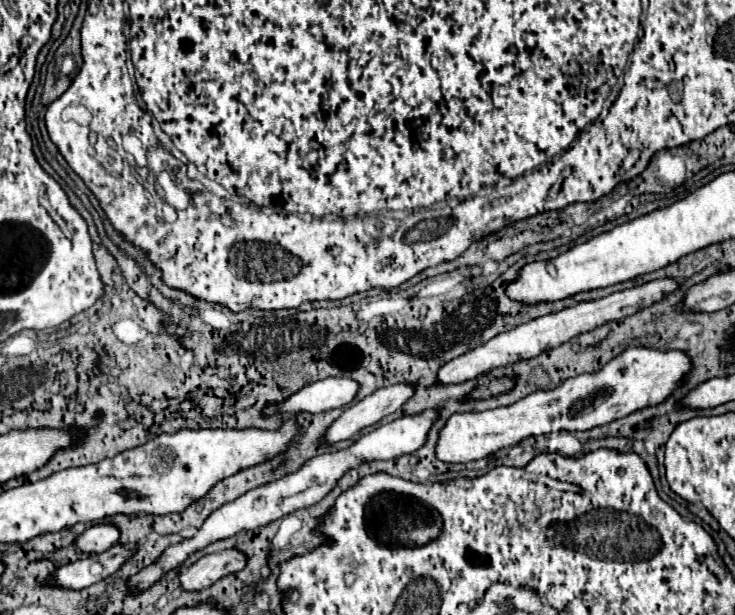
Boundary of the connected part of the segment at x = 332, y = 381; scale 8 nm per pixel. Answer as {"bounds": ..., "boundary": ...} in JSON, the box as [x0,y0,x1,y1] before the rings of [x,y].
{"bounds":[264,378,358,416],"boundary":[[[324,378],[316,384],[308,384],[290,398],[286,398],[282,404],[268,406],[264,412],[284,412],[288,416],[294,416],[296,412],[326,412],[332,408],[342,408],[348,406],[356,394],[358,394],[358,384],[352,378]]]}

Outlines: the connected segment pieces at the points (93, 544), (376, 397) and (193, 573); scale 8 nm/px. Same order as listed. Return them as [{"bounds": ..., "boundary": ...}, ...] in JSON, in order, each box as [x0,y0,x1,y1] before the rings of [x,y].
[{"bounds":[76,524,120,554],"boundary":[[[96,524],[76,538],[76,548],[84,554],[100,554],[110,546],[114,546],[118,538],[120,538],[120,532],[114,526]]]},{"bounds":[324,382,414,444],"boundary":[[[406,382],[376,390],[362,402],[348,406],[342,412],[342,416],[332,422],[324,440],[328,444],[334,444],[334,442],[348,440],[348,438],[356,436],[360,430],[380,422],[384,416],[398,412],[404,406],[404,402],[410,400],[412,392],[414,392],[412,384],[406,384]]]},{"bounds":[180,550,246,590],"boundary":[[[222,550],[218,554],[202,556],[198,562],[194,562],[190,568],[180,572],[180,586],[184,590],[202,590],[212,586],[222,576],[234,574],[246,566],[246,556],[236,550]]]}]

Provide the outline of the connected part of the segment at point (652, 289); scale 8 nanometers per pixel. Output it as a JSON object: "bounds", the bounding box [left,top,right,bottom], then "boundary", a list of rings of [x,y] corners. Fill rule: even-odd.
{"bounds":[438,278,678,384],"boundary":[[[660,278],[660,280],[654,280],[654,282],[648,282],[648,284],[642,284],[642,286],[634,286],[630,290],[624,290],[624,292],[616,292],[616,294],[610,294],[606,298],[600,298],[600,300],[592,300],[592,302],[580,302],[572,308],[566,308],[562,312],[554,312],[554,314],[546,314],[542,318],[536,318],[536,320],[530,320],[526,324],[520,324],[508,332],[502,332],[498,334],[496,338],[488,340],[484,346],[478,346],[476,350],[470,350],[450,362],[446,362],[440,372],[438,372],[438,378],[440,378],[440,384],[458,384],[458,382],[464,382],[464,380],[472,380],[492,368],[502,368],[506,364],[512,364],[512,362],[518,362],[518,360],[528,360],[528,358],[534,358],[538,356],[540,352],[544,350],[550,350],[550,348],[556,348],[560,346],[562,342],[568,342],[572,336],[578,336],[582,332],[588,332],[588,330],[594,330],[596,326],[602,326],[610,320],[620,320],[624,316],[630,316],[646,306],[650,306],[652,302],[656,300],[662,300],[666,294],[670,294],[672,290],[678,288],[678,282],[672,280],[672,278]]]}

